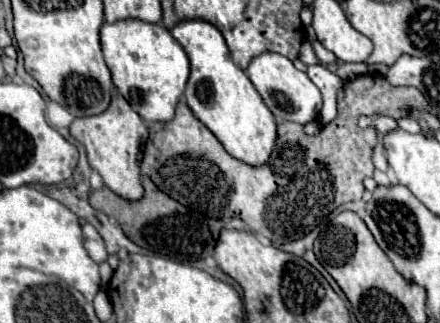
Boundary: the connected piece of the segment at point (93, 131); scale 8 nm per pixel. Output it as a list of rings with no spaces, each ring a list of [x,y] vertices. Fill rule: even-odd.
[[[114,91],[112,103],[106,111],[90,117],[76,117],[70,125],[70,135],[86,147],[90,167],[100,173],[108,189],[128,201],[138,201],[144,195],[140,183],[140,153],[142,139],[148,137],[148,127],[118,91]]]

